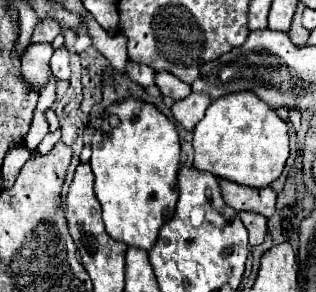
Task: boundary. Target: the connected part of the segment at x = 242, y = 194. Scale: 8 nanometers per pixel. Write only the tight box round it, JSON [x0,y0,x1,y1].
[220,180,276,218]

